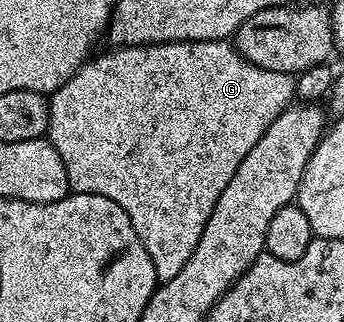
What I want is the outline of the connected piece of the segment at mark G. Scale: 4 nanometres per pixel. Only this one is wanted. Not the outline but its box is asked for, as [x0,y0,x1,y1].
[47,40,295,283]

